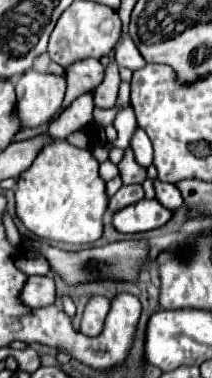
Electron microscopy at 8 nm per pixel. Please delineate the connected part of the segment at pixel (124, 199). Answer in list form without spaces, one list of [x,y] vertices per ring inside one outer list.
[[[122,185],[122,187],[118,189],[118,193],[116,193],[114,197],[110,197],[104,217],[112,217],[112,213],[116,213],[118,209],[136,203],[136,201],[140,201],[142,197],[144,197],[142,185]]]

